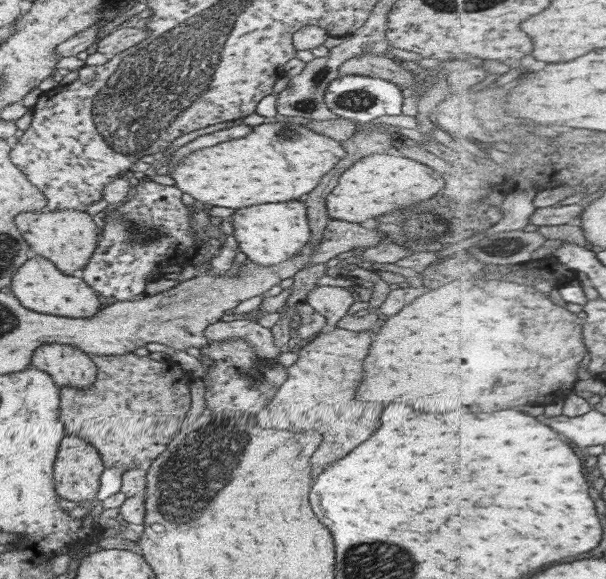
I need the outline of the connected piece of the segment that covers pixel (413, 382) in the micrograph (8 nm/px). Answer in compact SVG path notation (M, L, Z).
M449 282L440 290L432 290L432 294L424 294L424 298L416 298L412 306L404 306L400 312L390 316L378 332L372 334L372 344L362 362L362 376L358 380L354 398L364 402L404 402L422 412L450 412L450 410L468 410L468 412L496 412L518 408L526 404L538 404L546 394L562 396L562 392L570 391L578 380L578 367L590 350L584 340L584 323L586 320L576 316L564 306L558 306L532 286L522 286L514 282Z

